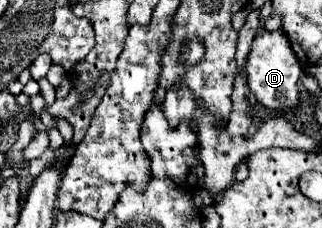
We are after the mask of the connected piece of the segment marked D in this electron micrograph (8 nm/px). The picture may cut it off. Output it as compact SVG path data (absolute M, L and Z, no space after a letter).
M278 29L278 31L262 31L254 37L250 53L248 53L248 63L246 63L246 73L248 73L248 87L254 91L256 99L270 111L294 111L298 105L298 79L302 73L302 67L290 47L288 35Z

